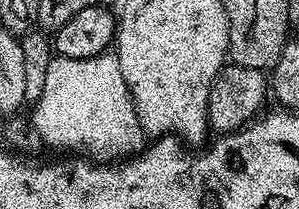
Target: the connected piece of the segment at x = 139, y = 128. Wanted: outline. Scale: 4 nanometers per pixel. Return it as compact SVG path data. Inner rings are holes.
M104 53L88 59L52 58L49 73L45 73L45 89L33 104L33 111L37 133L41 133L48 148L76 151L79 157L135 157L144 150L145 132L114 54Z

